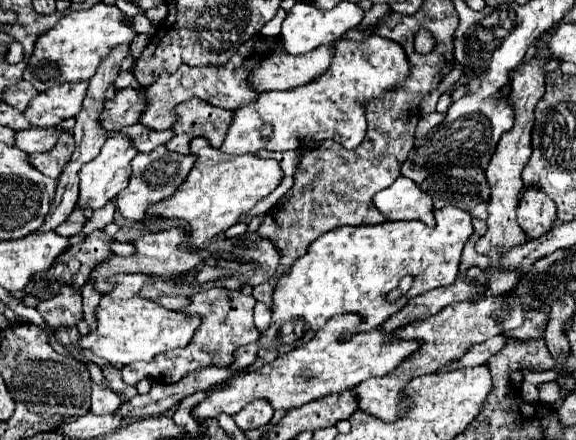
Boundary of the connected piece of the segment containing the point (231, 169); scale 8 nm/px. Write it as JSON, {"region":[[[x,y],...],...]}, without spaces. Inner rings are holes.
{"region":[[[195,137],[191,141],[191,153],[197,155],[197,163],[189,177],[185,179],[183,187],[169,199],[163,199],[163,203],[155,203],[155,207],[149,207],[149,215],[157,215],[163,219],[185,219],[189,225],[189,245],[191,247],[203,247],[211,237],[225,233],[231,225],[239,221],[241,215],[247,215],[263,197],[273,193],[279,187],[279,181],[283,179],[283,171],[277,163],[277,159],[261,159],[255,153],[245,153],[245,155],[229,155],[223,153],[221,149],[213,147],[205,137]]]}

